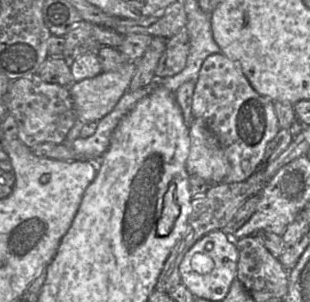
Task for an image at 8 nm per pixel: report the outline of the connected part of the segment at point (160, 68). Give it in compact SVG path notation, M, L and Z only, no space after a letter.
M186 29L180 30L168 39L166 50L155 71L155 79L163 79L180 73L186 66L189 49L190 41Z

